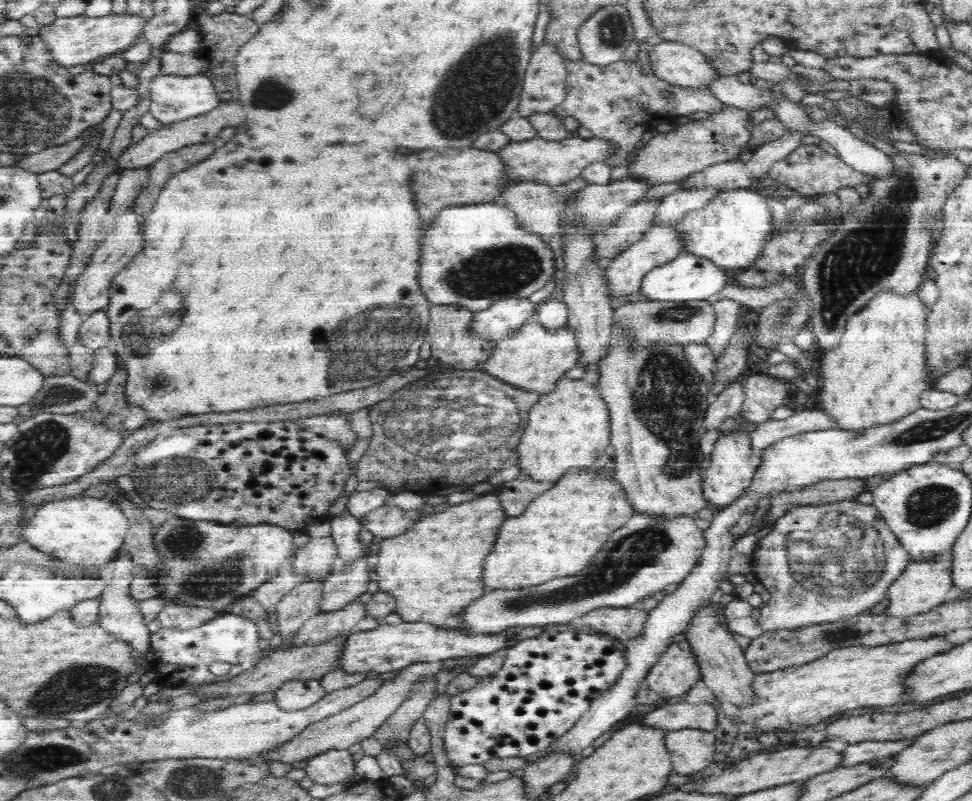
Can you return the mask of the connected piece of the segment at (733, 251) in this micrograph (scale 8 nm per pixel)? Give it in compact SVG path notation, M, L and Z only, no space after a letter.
M752 189L720 190L712 198L708 198L706 204L702 204L698 210L688 210L678 222L674 222L672 229L676 231L682 252L700 258L708 259L712 264L721 268L738 268L752 264L752 260L760 254L764 246L764 236L768 234L770 227L770 207L771 203L767 197L759 195Z

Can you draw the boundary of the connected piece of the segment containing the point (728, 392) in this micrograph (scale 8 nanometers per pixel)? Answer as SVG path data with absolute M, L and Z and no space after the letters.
M746 370L735 382L711 400L705 418L710 428L718 429L729 417L738 416L745 396L742 384L748 376Z

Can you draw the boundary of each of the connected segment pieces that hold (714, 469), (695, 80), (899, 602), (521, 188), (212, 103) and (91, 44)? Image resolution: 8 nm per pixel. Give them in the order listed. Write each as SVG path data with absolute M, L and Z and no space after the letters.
M733 431L731 435L720 437L715 442L710 456L711 463L702 476L702 493L708 504L716 506L721 511L736 504L748 494L748 490L750 490L755 474L761 464L758 453L750 446L746 435L736 433L736 431Z
M663 41L649 47L648 60L653 73L662 80L679 84L680 86L691 86L692 88L702 89L702 84L708 82L716 75L710 65L704 60L704 55L694 47L682 44L681 42Z
M947 550L946 553L940 553L934 562L914 563L911 562L907 569L897 578L889 588L888 606L884 613L890 618L908 619L919 614L926 614L932 609L944 603L947 592L952 588L952 579L950 579L950 570L952 568L952 553Z
M530 181L512 185L498 196L512 213L522 230L540 237L549 243L550 237L561 232L561 210L558 208L559 195L554 188Z
M160 73L152 78L148 90L151 103L149 112L152 113L154 118L168 125L208 114L219 105L218 95L212 89L212 83L201 74L179 77Z
M132 15L58 18L51 24L39 26L35 33L36 37L44 43L44 49L52 59L52 63L65 69L78 64L90 67L109 54L127 49L137 39L137 34L144 23L144 19Z

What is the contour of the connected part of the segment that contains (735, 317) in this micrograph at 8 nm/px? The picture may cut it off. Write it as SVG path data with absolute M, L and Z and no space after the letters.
M720 299L713 305L713 309L716 313L716 322L712 334L703 343L713 352L715 363L718 364L718 360L726 354L739 328L740 314L744 314L744 309L738 301L732 299Z

